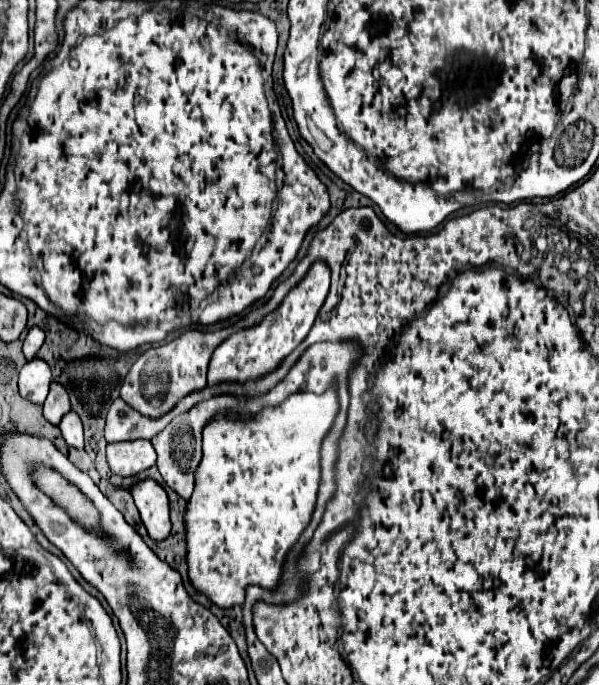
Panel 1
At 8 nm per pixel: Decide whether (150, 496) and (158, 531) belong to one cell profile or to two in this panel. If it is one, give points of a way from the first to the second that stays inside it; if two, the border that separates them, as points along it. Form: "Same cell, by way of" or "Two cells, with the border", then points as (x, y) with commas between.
Same cell, by way of (159, 530)

